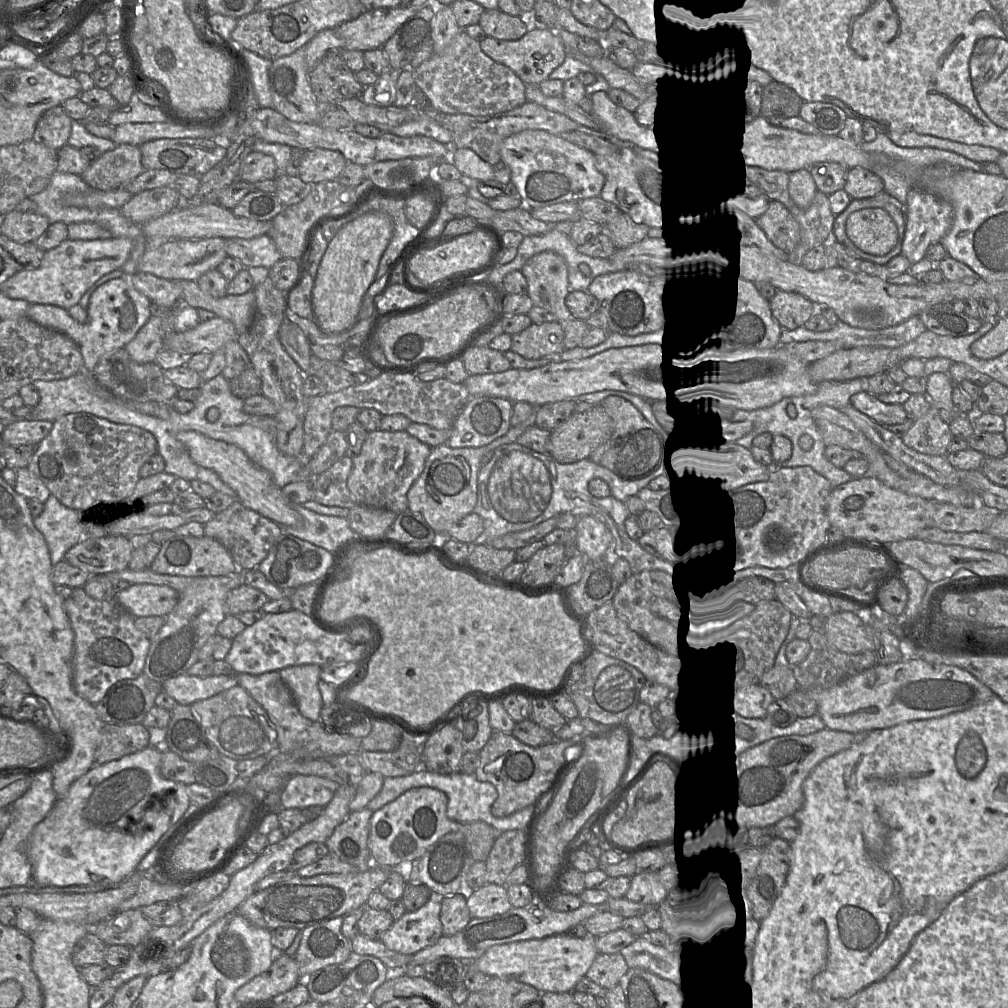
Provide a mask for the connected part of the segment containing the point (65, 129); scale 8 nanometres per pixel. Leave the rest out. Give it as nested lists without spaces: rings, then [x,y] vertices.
[[[62,106],[48,109],[37,122],[33,140],[55,151],[59,151],[68,142],[72,120]]]

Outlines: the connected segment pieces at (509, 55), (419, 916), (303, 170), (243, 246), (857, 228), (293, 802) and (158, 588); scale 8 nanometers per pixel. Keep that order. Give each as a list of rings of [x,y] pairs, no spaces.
[[[531,22],[530,30],[518,40],[499,40],[486,36],[479,42],[481,50],[494,61],[509,67],[526,84],[540,84],[560,66],[569,54],[555,28]]]
[[[434,895],[418,910],[394,921],[382,934],[381,942],[392,951],[408,955],[434,945],[443,936],[440,912],[441,898]]]
[[[324,148],[305,150],[298,177],[305,183],[336,180],[347,163],[339,151]]]
[[[267,234],[251,239],[227,239],[226,253],[239,260],[244,268],[263,266],[269,269],[282,259],[275,243]]]
[[[867,208],[852,212],[844,223],[844,229],[853,245],[869,255],[886,255],[897,243],[897,227],[882,209]]]
[[[315,775],[290,776],[281,788],[280,808],[325,807],[340,785]]]
[[[132,584],[116,595],[117,602],[133,617],[166,617],[177,605],[180,594],[166,585]]]

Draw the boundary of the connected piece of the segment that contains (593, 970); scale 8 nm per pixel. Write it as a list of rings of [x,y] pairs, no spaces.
[[[621,952],[598,954],[588,969],[586,976],[605,989],[619,984],[629,970]]]

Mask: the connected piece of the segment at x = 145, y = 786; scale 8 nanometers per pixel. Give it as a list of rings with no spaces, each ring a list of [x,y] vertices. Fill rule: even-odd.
[[[148,746],[145,749],[126,755],[118,760],[103,765],[95,765],[86,774],[78,778],[70,786],[67,794],[59,798],[49,814],[38,823],[28,839],[28,860],[32,867],[32,882],[40,887],[69,887],[69,886],[95,886],[98,884],[119,884],[132,874],[144,856],[158,843],[161,837],[171,829],[184,815],[190,806],[188,786],[164,778],[160,773],[160,761],[162,752],[155,747]]]

